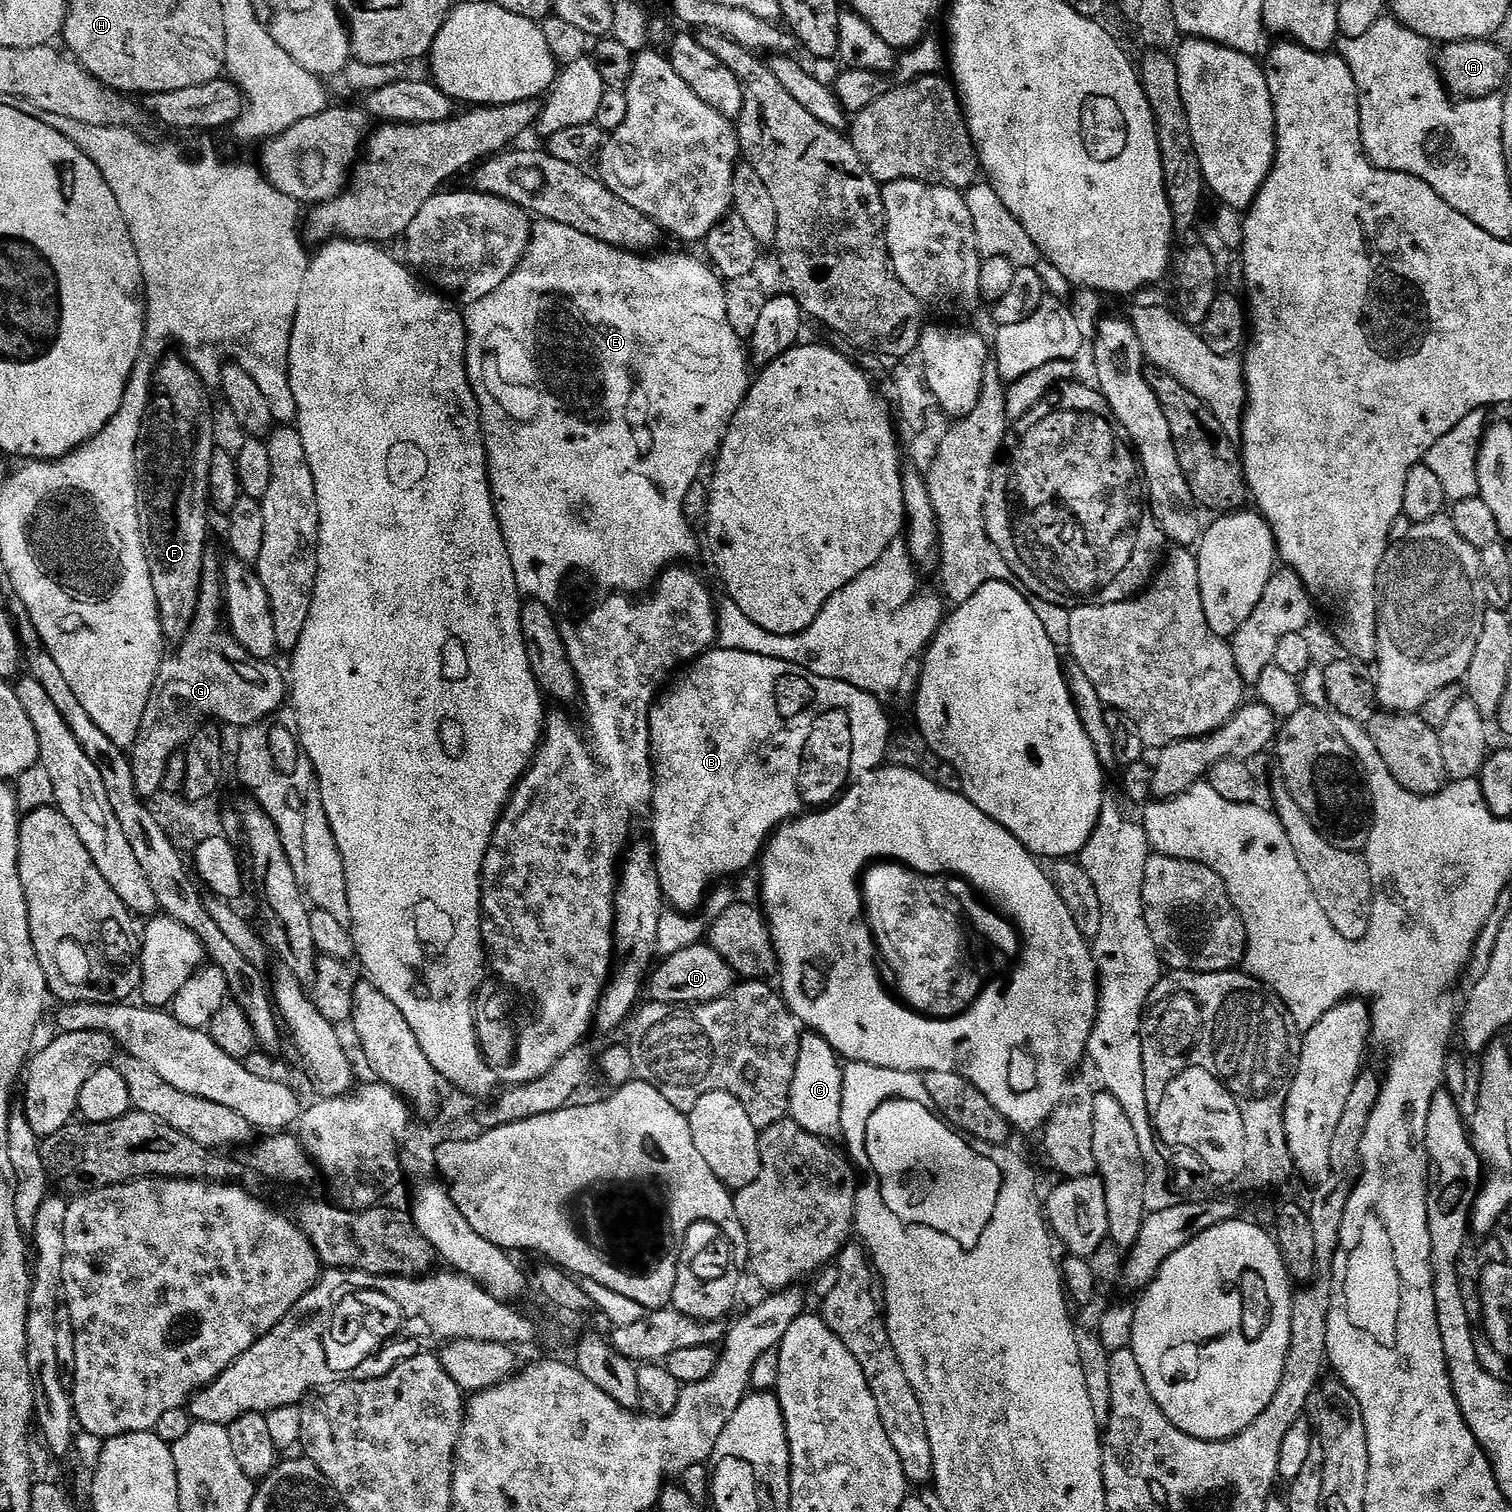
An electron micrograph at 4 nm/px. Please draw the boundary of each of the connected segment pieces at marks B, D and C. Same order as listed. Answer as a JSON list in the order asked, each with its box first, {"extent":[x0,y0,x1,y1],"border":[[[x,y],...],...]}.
[{"extent":[650,646,890,914],"border":[[[716,646],[693,660],[685,672],[688,673],[685,674],[684,680],[678,681],[676,685],[673,683],[663,693],[662,698],[657,699],[650,717],[656,778],[656,789],[652,795],[650,809],[651,816],[653,815],[650,843],[656,854],[656,869],[665,901],[679,912],[692,914],[705,903],[714,885],[725,879],[723,876],[739,877],[751,869],[748,867],[752,863],[753,867],[761,859],[768,837],[781,824],[801,815],[800,800],[804,804],[809,804],[807,807],[812,810],[819,810],[833,803],[857,780],[885,763],[890,752],[890,743],[888,744],[888,712],[880,705],[883,704],[881,697],[870,694],[866,690],[858,690],[858,686],[850,686],[846,682],[818,678],[818,674],[810,674],[810,670],[794,662],[786,662],[778,658],[762,658],[762,654],[746,654],[742,650],[726,650]]]},{"extent":[646,942,737,1006],"border":[[[701,942],[690,945],[676,954],[663,957],[651,969],[646,988],[649,993],[652,991],[651,999],[657,1004],[687,1006],[714,1002],[718,998],[722,998],[733,988],[737,980],[736,973],[724,961],[722,954],[715,952],[708,943]]]},{"extent":[788,1031,844,1142],"border":[[[805,1031],[800,1038],[798,1066],[794,1070],[794,1082],[790,1086],[788,1110],[790,1118],[802,1130],[820,1137],[828,1142],[840,1136],[842,1122],[842,1086],[844,1085],[844,1068],[841,1057],[817,1032]]]}]

